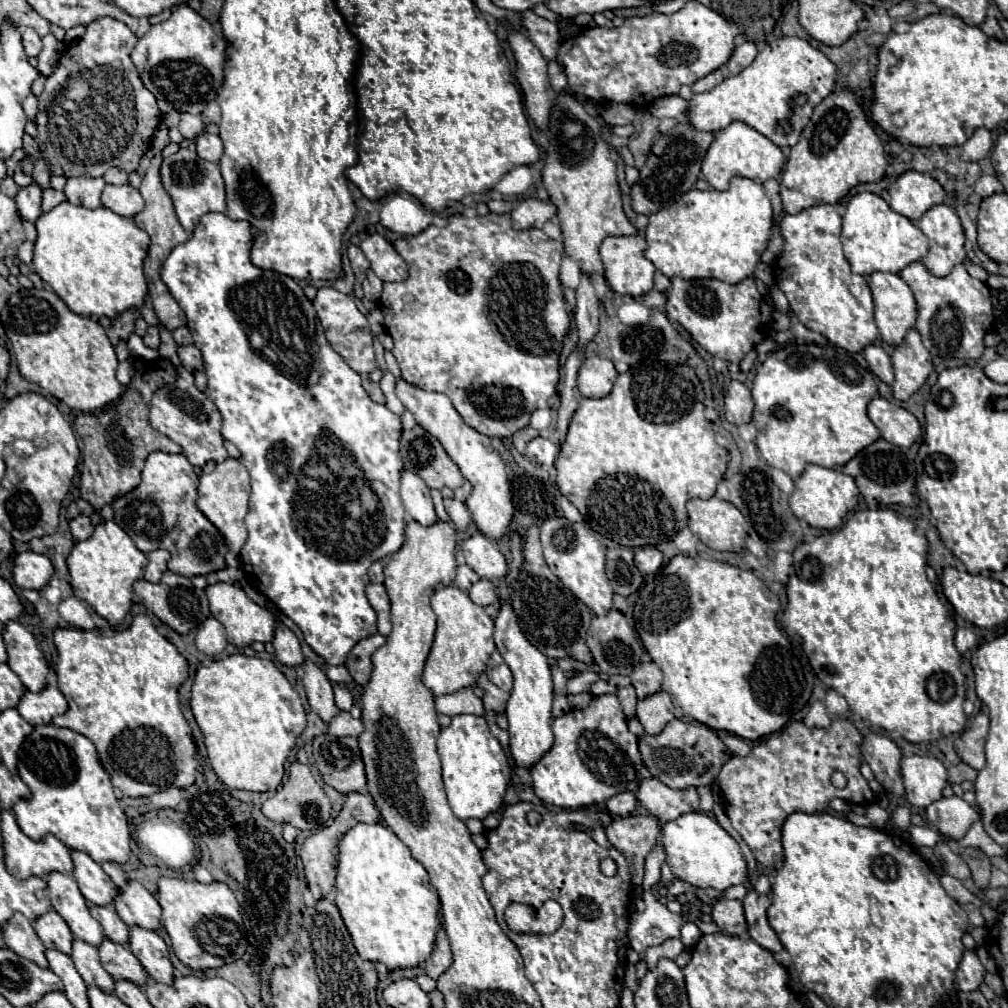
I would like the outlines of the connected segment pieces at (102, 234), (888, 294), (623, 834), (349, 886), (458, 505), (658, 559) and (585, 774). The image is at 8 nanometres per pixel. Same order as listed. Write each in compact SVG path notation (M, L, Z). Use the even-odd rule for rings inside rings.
M64 201L52 211L44 213L36 221L38 239L34 247L34 271L54 289L54 293L66 303L70 311L76 315L98 315L98 317L118 317L126 309L140 309L144 305L144 297L148 293L146 277L142 271L144 257L148 253L150 237L146 231L138 229L132 219L120 217L106 207L86 209Z
M872 273L870 291L874 297L874 319L880 337L898 347L908 329L916 323L916 301L912 289L894 273Z
M630 815L612 821L606 827L610 843L626 857L630 865L632 883L640 885L644 875L644 859L658 843L660 825L652 815Z
M358 823L356 827L352 827L340 841L340 863L338 863L338 871L336 871L336 907L340 909L340 915L352 935L352 941L354 941L354 947L358 949L360 957L366 959L366 961L380 961L384 963L390 971L394 969L402 969L402 967L418 967L422 961L426 961L436 945L436 931L440 927L440 899L438 899L438 893L432 889L430 885L430 879L428 879L428 873L426 869L410 857L410 851L408 847L388 829L384 827L382 823L374 823L374 825L368 825L368 823Z
M444 499L444 507L446 507L446 513L452 519L456 531L468 531L470 523L472 523L472 515L470 515L468 507L458 499Z
M642 547L634 555L634 563L642 573L656 573L662 565L664 555L656 547Z
M614 693L594 695L586 709L570 709L552 721L554 747L532 767L534 793L550 805L578 809L608 801L640 785L638 737L630 733L622 705Z

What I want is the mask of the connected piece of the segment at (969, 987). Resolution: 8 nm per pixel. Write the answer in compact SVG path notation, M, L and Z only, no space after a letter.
M966 949L964 951L964 959L956 971L956 981L958 981L958 987L962 991L976 991L978 985L982 983L984 979L984 965L980 963L976 951L972 949Z

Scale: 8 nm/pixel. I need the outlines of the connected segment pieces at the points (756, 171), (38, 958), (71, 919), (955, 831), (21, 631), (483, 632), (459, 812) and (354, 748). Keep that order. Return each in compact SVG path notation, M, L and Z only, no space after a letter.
M734 121L726 129L716 133L716 139L708 147L706 157L702 161L702 173L714 189L724 191L728 187L730 179L736 175L764 183L768 179L774 179L780 173L782 165L784 165L784 155L778 145L774 145L768 137L758 133L754 127L750 127L742 121Z
M16 913L2 929L4 929L4 941L8 949L12 949L16 955L24 959L38 963L38 967L48 967L48 961L44 955L46 947L38 939L30 919L26 919L22 913Z
M50 873L48 893L54 911L70 925L74 937L98 947L104 939L104 931L102 925L90 915L88 903L80 893L76 879L62 873Z
M942 797L926 809L926 819L950 839L962 839L970 825L980 819L978 811L970 807L962 797Z
M12 621L2 631L8 649L8 665L20 677L28 691L42 691L48 685L48 663L30 631Z
M450 585L432 595L432 609L438 617L434 645L424 665L422 683L434 693L454 693L466 685L474 685L476 677L486 671L486 663L494 653L494 619L486 615L484 607L470 601L468 593Z
M454 715L452 723L444 727L438 737L438 755L444 769L448 803L458 819L486 819L500 809L510 781L510 765L504 747L490 733L484 717Z
M322 733L314 739L312 747L316 767L324 783L344 795L352 791L368 793L364 763L356 737L334 737Z

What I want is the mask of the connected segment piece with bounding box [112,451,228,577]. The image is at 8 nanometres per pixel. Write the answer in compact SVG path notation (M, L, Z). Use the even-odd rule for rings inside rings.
M154 451L146 459L138 489L126 497L118 497L112 503L114 521L132 537L136 547L144 553L156 549L170 551L172 559L168 569L184 577L208 575L224 569L228 553L222 533L196 507L196 489L198 473L184 455Z

